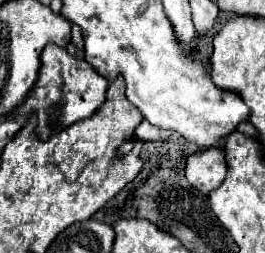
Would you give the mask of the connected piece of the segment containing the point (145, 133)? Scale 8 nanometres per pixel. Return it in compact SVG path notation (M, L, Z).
M143 121L143 123L135 129L137 139L143 139L143 141L161 141L161 139L167 139L171 133L173 133L173 131L159 129L159 127L151 125L149 121Z

